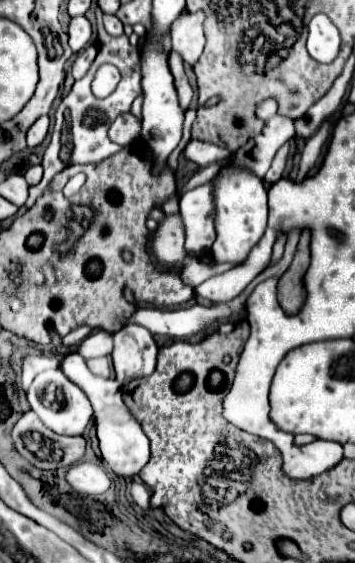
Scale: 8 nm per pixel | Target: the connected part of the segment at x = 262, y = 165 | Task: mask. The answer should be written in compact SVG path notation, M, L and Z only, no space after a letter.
M274 114L274 116L266 118L262 132L234 154L232 162L238 166L242 164L242 166L250 168L256 176L264 178L264 174L268 172L272 158L278 152L278 148L284 142L292 140L294 136L296 136L294 122L286 116Z

